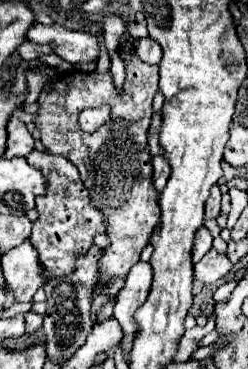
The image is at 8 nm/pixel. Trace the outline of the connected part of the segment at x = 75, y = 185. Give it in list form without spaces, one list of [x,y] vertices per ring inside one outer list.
[[[32,150],[26,156],[26,162],[32,168],[38,168],[48,182],[46,194],[36,198],[36,210],[40,216],[32,226],[30,242],[40,254],[40,262],[46,270],[46,276],[64,276],[72,272],[76,252],[86,252],[92,246],[92,238],[96,234],[104,234],[104,218],[100,216],[100,212],[96,212],[96,208],[92,208],[88,200],[88,190],[84,188],[80,174],[72,162],[63,156],[38,150]]]

